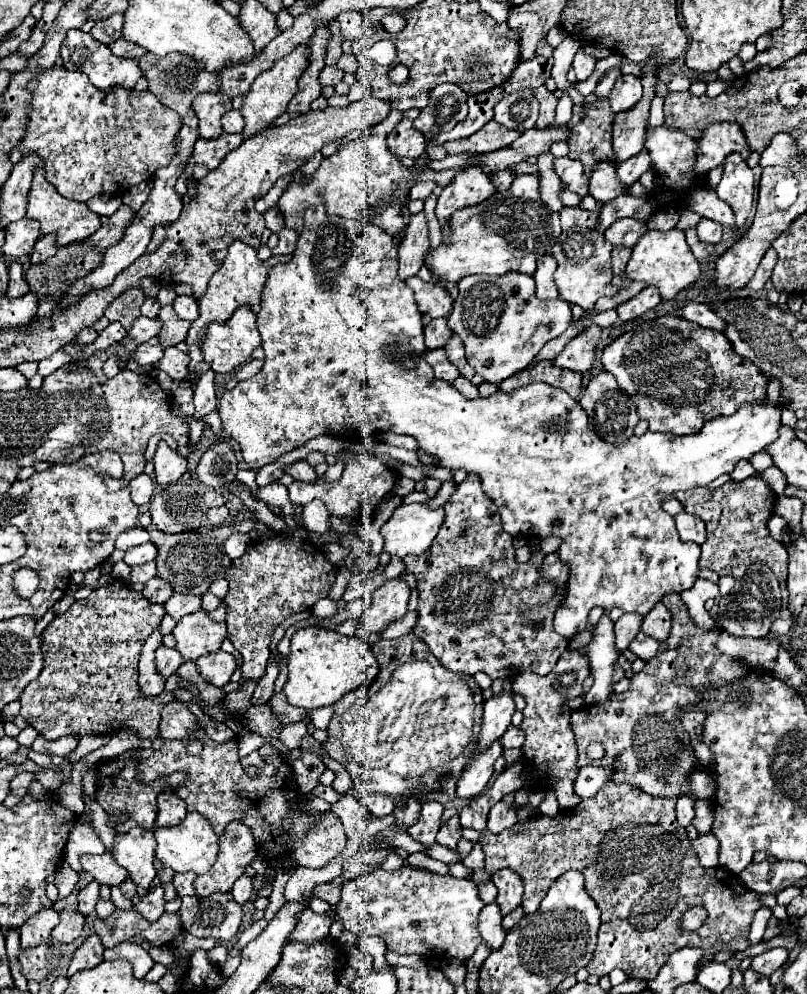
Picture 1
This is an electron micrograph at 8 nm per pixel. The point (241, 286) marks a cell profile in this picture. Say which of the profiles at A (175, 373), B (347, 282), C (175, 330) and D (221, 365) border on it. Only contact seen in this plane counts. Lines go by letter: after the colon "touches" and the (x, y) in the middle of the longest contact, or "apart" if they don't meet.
A: touches (189, 361)
B: touches (265, 281)
C: touches (188, 331)
D: touches (220, 323)

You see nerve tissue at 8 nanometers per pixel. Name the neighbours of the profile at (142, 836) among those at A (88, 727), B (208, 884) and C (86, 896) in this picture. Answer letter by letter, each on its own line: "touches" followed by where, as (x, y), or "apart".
A: apart
B: apart
C: apart

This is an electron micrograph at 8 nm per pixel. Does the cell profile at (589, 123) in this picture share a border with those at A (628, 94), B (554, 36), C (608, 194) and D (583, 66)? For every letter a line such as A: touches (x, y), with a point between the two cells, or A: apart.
A: touches (610, 106)
B: apart
C: touches (600, 162)
D: apart

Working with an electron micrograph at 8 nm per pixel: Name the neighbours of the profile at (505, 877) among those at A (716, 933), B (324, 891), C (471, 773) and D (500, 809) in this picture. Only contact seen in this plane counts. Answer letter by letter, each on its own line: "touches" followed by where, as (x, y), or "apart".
A: touches (521, 878)
B: apart
C: apart
D: apart

